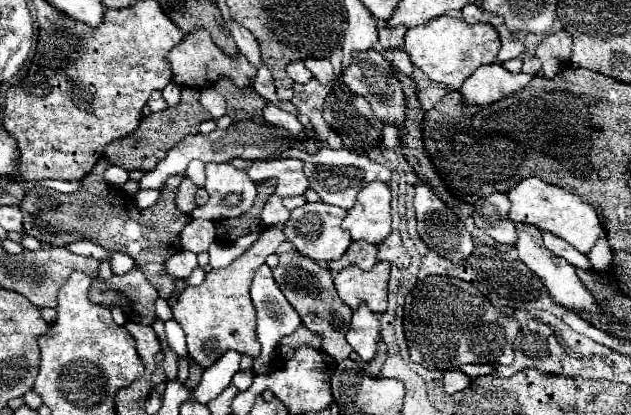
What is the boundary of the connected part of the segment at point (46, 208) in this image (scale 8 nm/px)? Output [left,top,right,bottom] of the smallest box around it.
[20,156,192,298]

